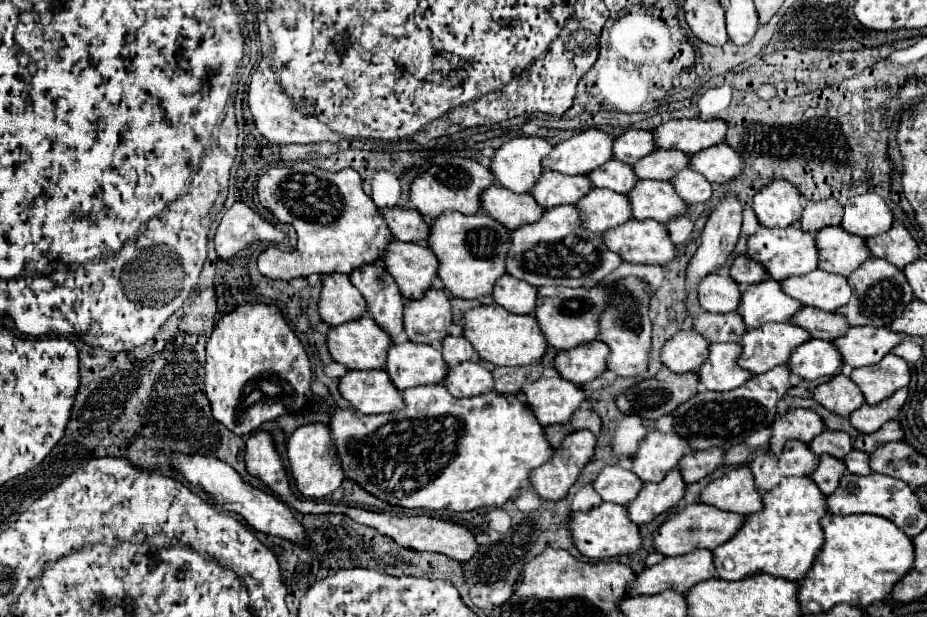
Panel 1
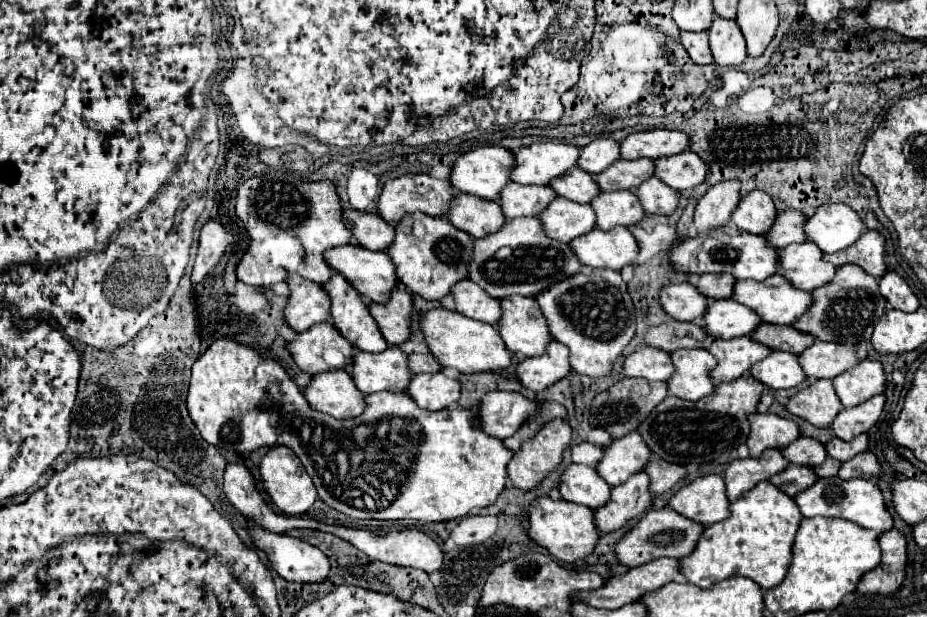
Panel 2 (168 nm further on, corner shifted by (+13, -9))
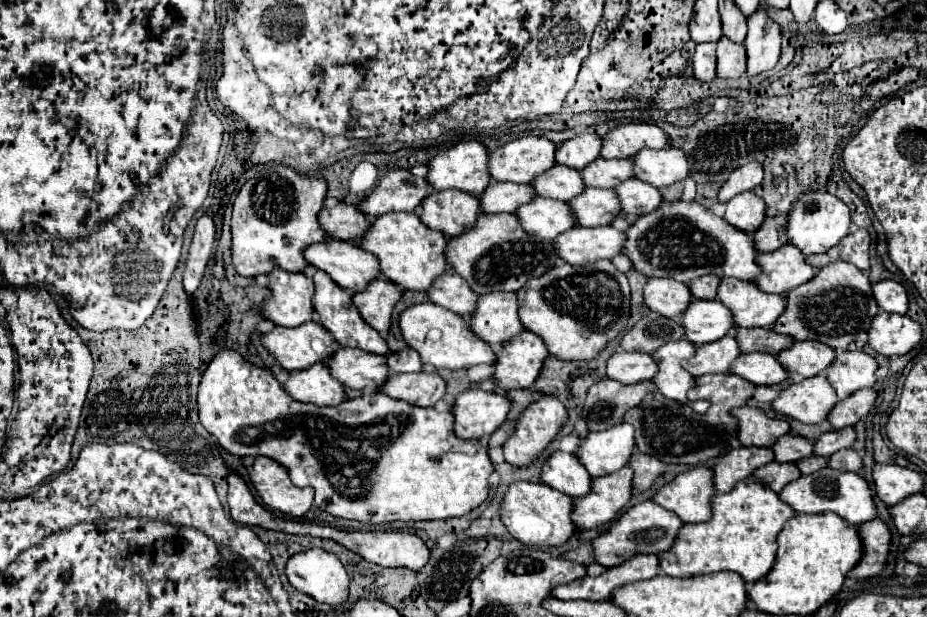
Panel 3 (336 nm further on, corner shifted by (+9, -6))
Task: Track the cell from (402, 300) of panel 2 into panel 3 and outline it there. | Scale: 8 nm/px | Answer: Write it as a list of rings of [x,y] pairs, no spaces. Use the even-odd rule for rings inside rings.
[[[382,278],[372,280],[364,292],[352,296],[358,306],[362,318],[380,334],[390,332],[392,310],[402,298],[402,290],[394,286],[394,282],[386,282]]]

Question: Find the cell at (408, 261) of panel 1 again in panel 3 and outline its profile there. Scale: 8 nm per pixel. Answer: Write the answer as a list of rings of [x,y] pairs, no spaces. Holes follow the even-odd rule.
[[[326,238],[304,250],[306,260],[324,270],[338,286],[356,294],[364,290],[372,280],[380,276],[378,258],[368,250],[362,250],[358,244],[346,240]]]

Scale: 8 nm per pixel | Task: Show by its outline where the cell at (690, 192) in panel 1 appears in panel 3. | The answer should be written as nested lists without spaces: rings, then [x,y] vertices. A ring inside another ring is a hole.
[[[630,178],[630,180],[622,182],[616,188],[616,194],[620,198],[622,210],[628,216],[650,214],[664,202],[664,198],[656,186],[650,186],[648,182],[638,182],[638,178]]]

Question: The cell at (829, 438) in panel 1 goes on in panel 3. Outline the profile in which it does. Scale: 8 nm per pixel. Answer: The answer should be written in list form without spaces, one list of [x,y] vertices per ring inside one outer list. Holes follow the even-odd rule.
[[[796,434],[782,436],[772,450],[778,462],[800,462],[804,458],[814,456],[814,444],[808,438]]]

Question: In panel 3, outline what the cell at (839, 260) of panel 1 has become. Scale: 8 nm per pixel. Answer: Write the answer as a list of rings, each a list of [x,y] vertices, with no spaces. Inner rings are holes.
[[[784,244],[768,254],[758,254],[758,264],[762,266],[762,274],[754,278],[754,282],[764,292],[782,296],[786,296],[792,286],[802,286],[810,282],[816,272],[816,268],[808,266],[806,256],[790,244]]]

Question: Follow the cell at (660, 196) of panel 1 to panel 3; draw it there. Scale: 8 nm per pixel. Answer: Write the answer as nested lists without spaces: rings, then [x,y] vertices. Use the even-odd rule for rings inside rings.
[[[586,188],[578,198],[570,200],[570,208],[576,214],[576,222],[590,228],[606,226],[622,212],[614,190],[604,188]]]

